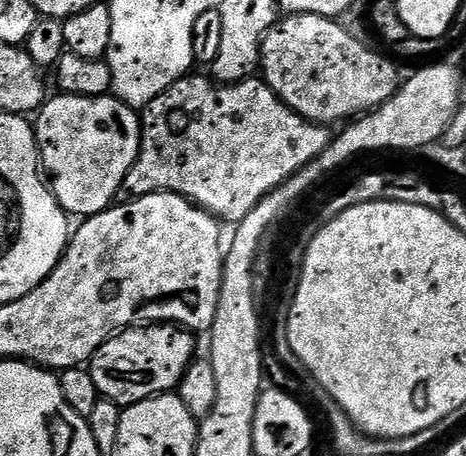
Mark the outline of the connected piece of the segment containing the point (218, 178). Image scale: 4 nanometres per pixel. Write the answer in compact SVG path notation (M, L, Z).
M207 75L195 76L183 77L142 110L139 154L129 175L125 175L122 192L131 199L150 193L179 193L224 222L238 223L265 199L265 195L321 156L332 134L324 126L307 121L291 110L262 79L226 86Z

